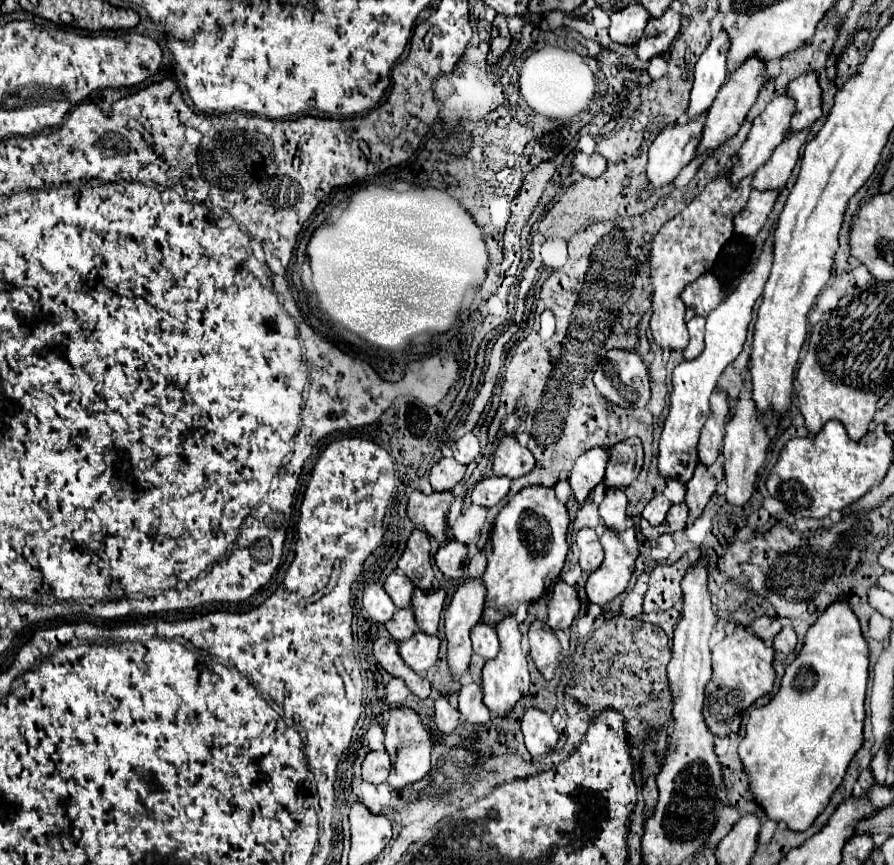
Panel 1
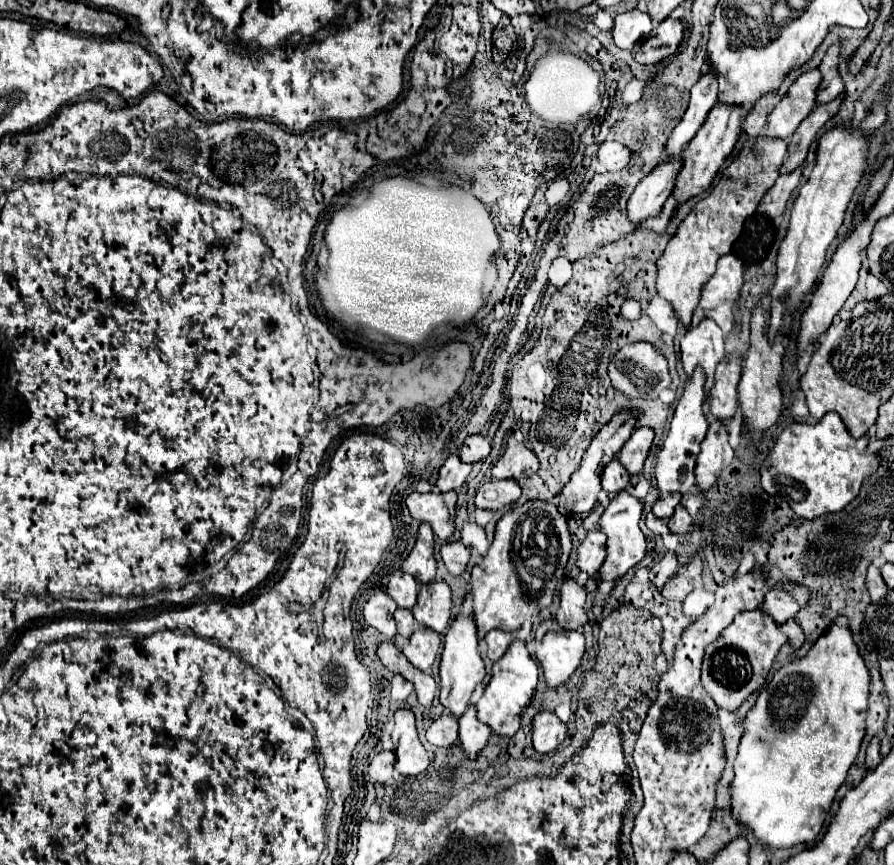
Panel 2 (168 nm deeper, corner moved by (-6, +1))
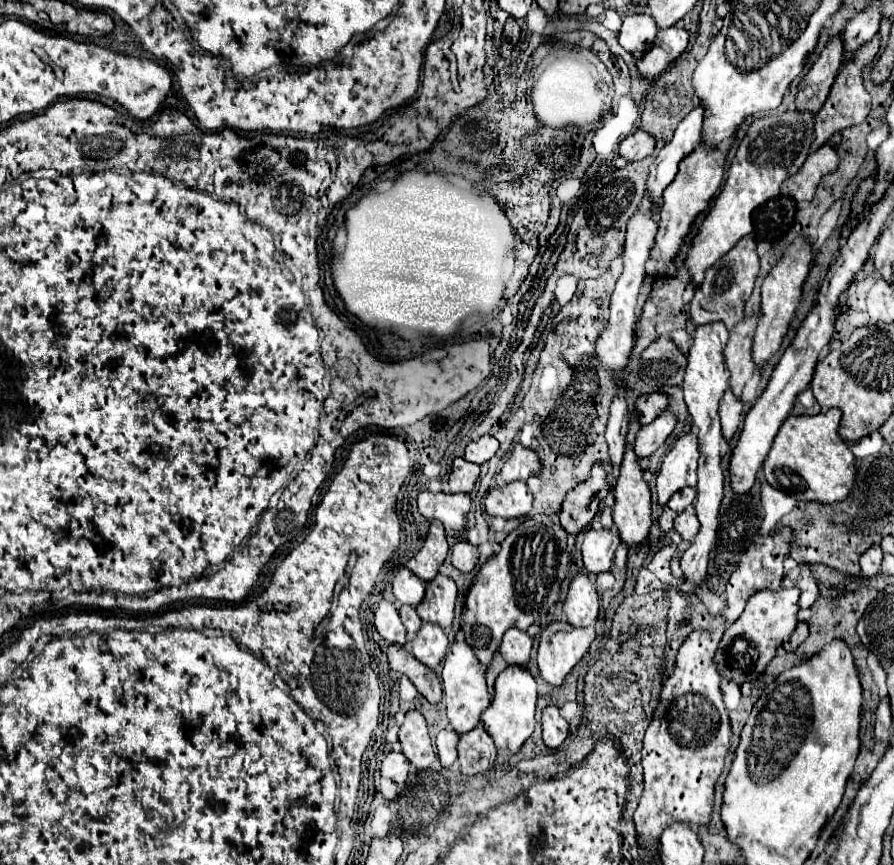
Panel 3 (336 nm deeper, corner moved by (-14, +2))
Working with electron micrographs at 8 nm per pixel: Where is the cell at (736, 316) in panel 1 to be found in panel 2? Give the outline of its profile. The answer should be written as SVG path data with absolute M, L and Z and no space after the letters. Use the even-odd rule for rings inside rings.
M697 367L693 371L693 375L687 377L687 383L683 387L683 395L681 399L677 401L677 407L675 407L675 415L671 419L671 425L669 425L669 433L667 433L667 439L663 443L663 449L659 451L657 455L657 465L655 465L655 477L657 477L657 485L659 485L659 491L661 495L669 495L669 493L689 493L693 491L695 487L695 475L693 475L693 469L695 469L695 461L697 461L697 455L701 451L701 441L705 439L707 435L707 429L709 429L709 421L707 421L707 415L703 413L703 403L705 403L705 371L703 367Z

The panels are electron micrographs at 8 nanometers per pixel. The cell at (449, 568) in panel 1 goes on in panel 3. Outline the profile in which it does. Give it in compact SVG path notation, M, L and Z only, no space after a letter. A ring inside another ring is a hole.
M457 542L453 548L451 548L451 560L453 560L453 566L461 572L471 572L475 570L477 566L477 560L479 560L479 550L469 544L469 542Z

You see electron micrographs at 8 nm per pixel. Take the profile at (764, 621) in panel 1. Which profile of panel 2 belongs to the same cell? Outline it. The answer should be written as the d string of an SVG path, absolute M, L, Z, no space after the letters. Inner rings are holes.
M771 589L767 595L765 595L765 601L761 605L761 609L773 617L775 623L785 623L787 619L795 617L797 611L799 611L799 605L785 593L785 591L777 591L777 589Z

